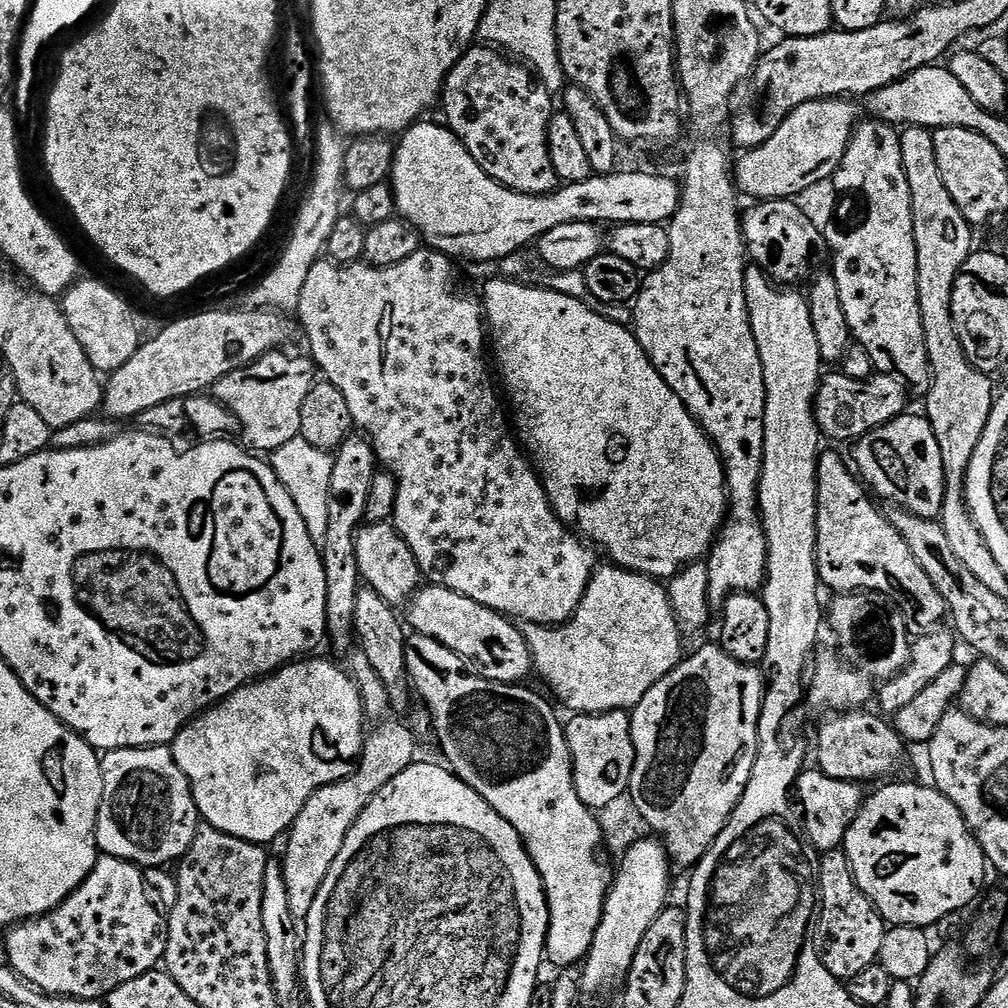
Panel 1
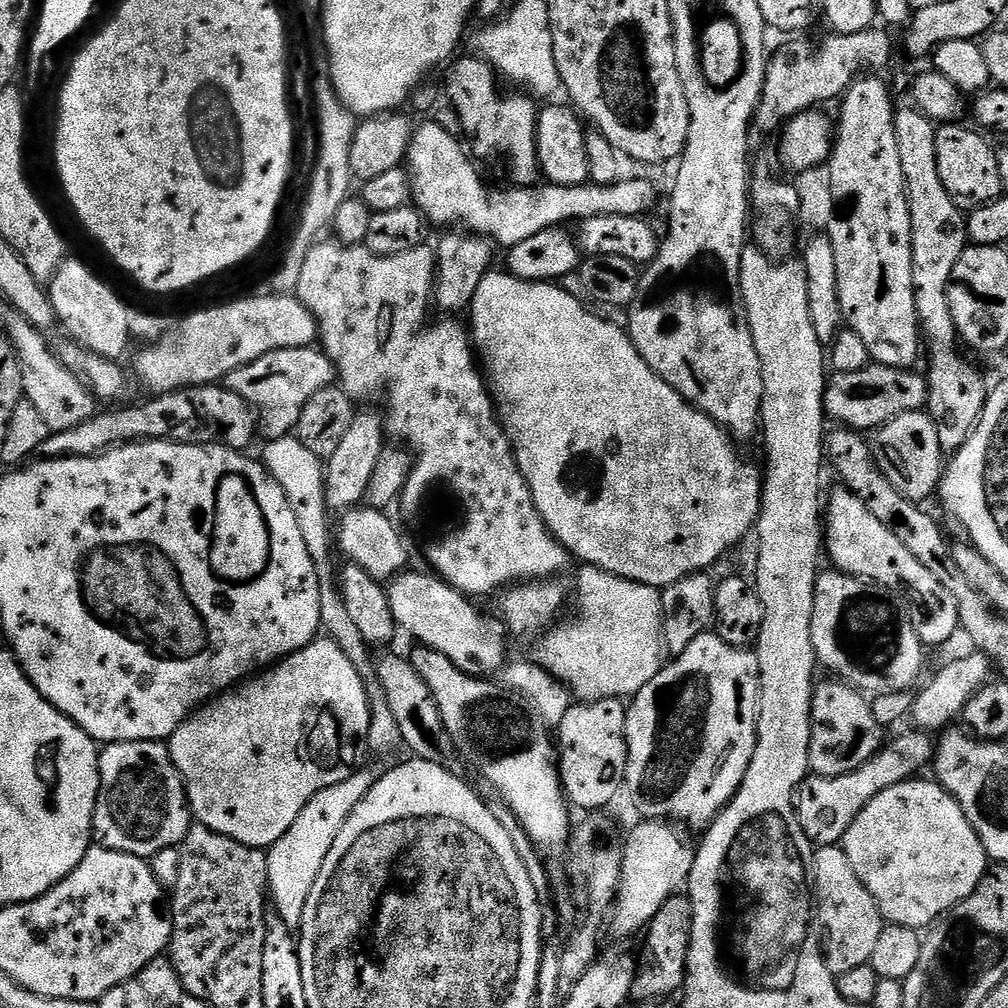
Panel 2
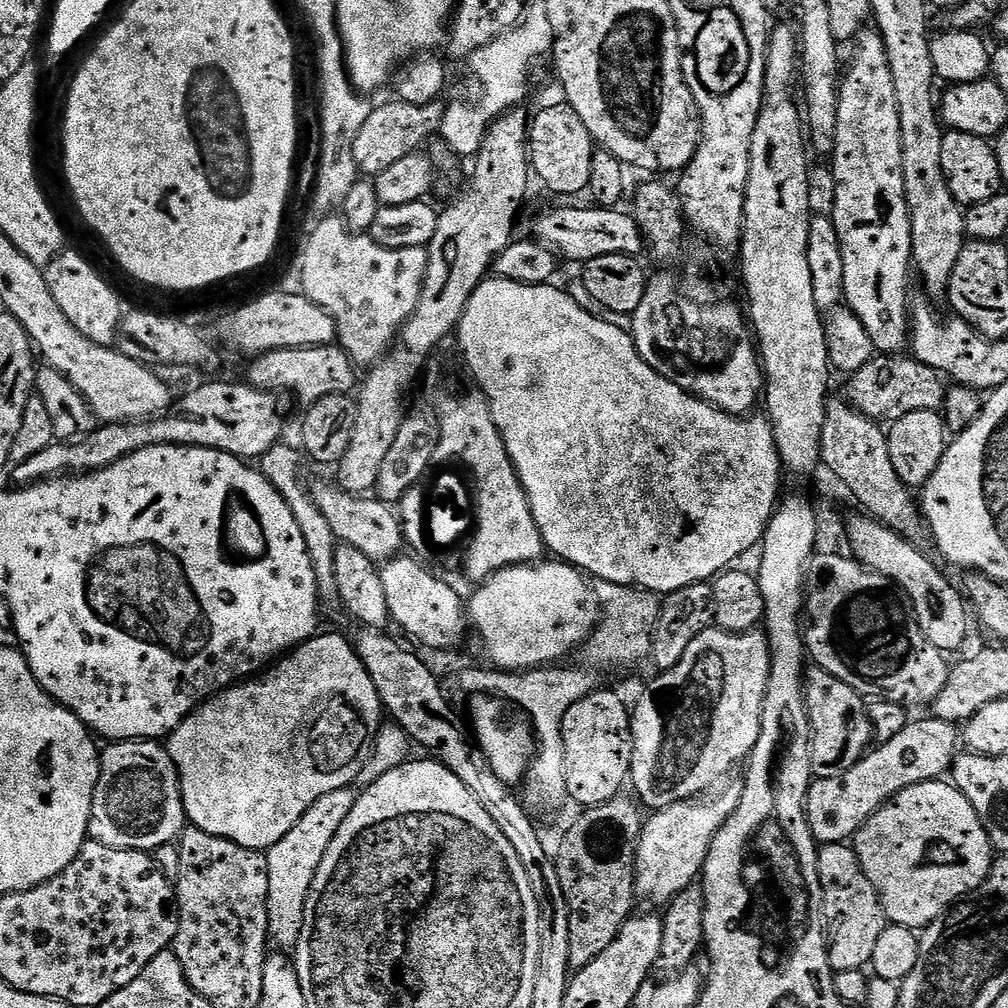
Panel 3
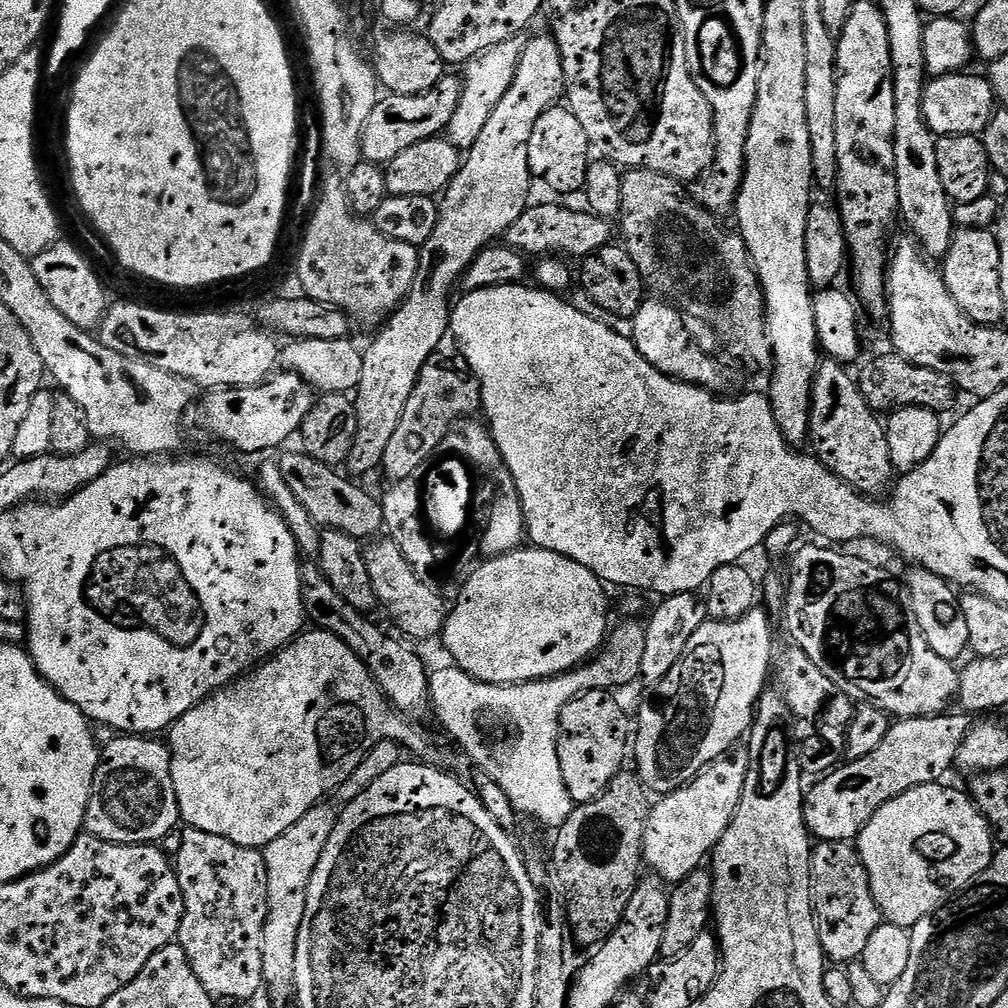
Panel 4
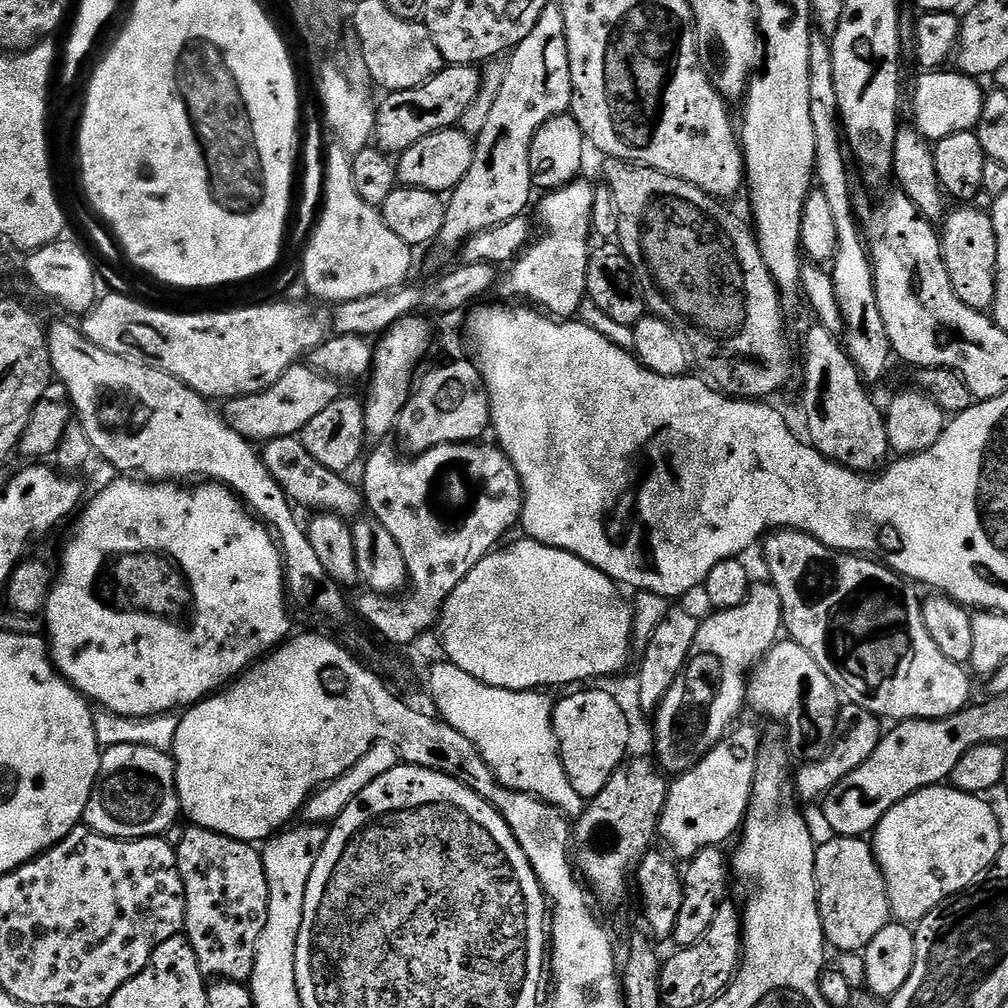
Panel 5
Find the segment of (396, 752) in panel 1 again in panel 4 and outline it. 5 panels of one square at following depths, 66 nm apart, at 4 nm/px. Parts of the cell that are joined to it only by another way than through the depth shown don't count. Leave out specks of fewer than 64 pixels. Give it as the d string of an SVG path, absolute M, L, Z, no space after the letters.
M321 802L310 809L286 834L274 838L267 848L263 849L268 875L268 917L264 927L262 942L262 962L264 963L264 982L276 996L284 996L293 991L296 975L296 947L298 946L298 930L302 926L302 918L306 918L306 894L310 890L310 878L318 866L318 858L322 858L322 850L326 850L326 842L334 834L337 809L332 809L328 802Z

